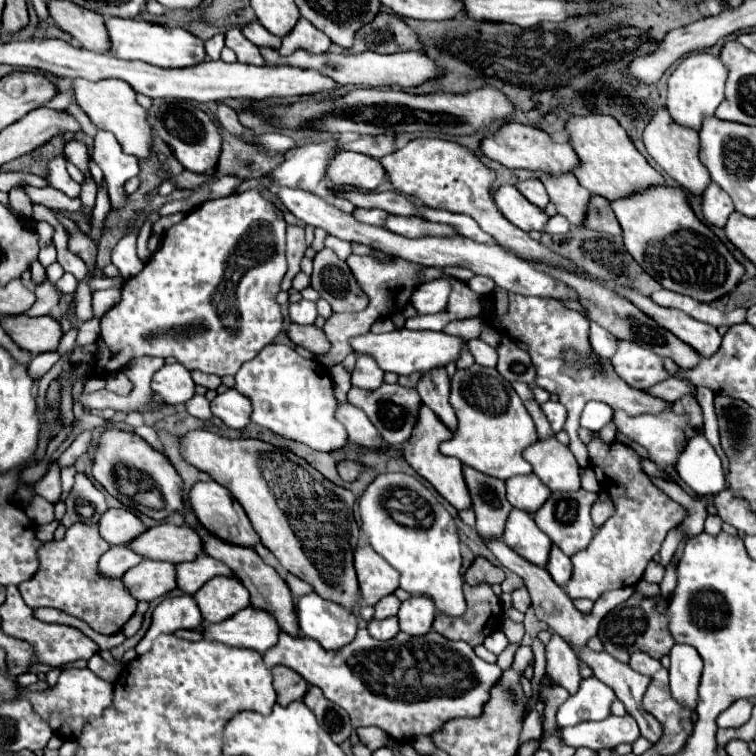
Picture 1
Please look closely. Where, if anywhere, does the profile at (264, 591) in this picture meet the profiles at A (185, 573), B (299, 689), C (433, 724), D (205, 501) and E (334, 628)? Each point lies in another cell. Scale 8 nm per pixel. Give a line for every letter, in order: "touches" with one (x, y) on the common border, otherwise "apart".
A: touches (222, 562)
B: apart
C: touches (290, 634)
D: touches (216, 536)
E: touches (298, 623)

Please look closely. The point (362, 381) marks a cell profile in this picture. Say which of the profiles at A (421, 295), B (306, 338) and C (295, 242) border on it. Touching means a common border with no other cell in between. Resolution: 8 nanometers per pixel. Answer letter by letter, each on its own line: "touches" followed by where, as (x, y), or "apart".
A: apart
B: apart
C: apart

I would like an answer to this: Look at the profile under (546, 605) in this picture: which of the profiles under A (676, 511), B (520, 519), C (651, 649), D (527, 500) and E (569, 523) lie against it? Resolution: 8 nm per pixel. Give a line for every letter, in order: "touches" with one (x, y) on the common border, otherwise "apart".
A: touches (611, 590)
B: touches (520, 554)
C: touches (612, 609)
D: apart
E: apart

